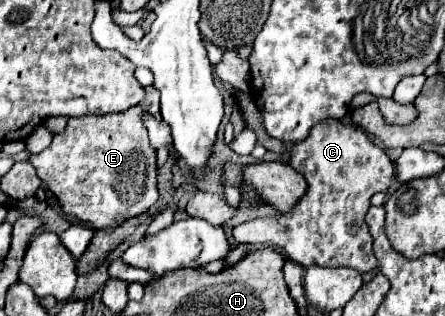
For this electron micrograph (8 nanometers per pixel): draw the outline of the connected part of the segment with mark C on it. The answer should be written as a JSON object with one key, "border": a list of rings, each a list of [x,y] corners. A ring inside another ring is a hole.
{"border":[[[328,118],[314,126],[308,138],[290,148],[288,164],[306,178],[306,194],[286,214],[254,218],[236,226],[234,240],[274,248],[302,266],[346,266],[358,272],[376,268],[372,236],[364,216],[370,208],[370,196],[386,192],[394,180],[394,162],[386,152],[370,142],[358,126]]]}

